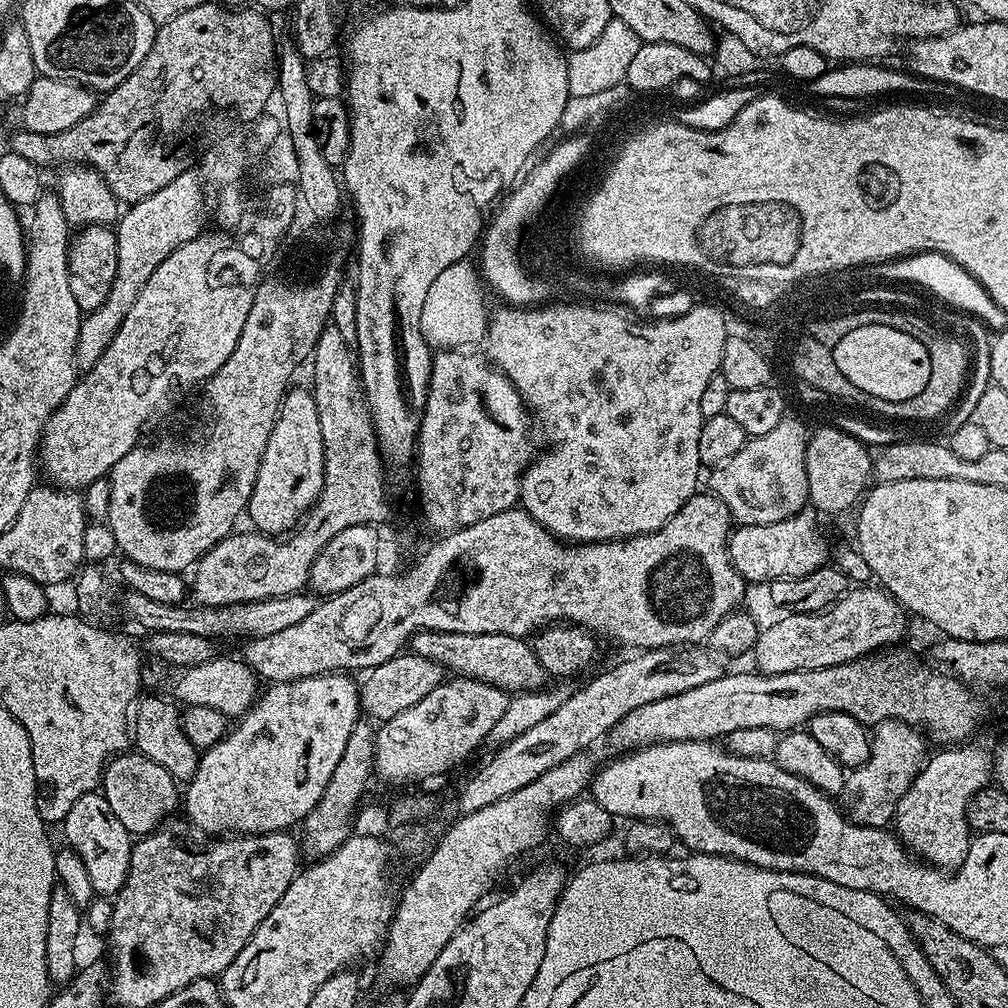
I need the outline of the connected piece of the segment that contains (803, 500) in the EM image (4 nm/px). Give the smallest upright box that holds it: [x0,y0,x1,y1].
[708,414,810,526]

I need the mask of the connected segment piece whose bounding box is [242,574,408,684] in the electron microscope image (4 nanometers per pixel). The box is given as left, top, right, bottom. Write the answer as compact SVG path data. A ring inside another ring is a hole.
M377 574L366 578L358 582L358 586L350 586L350 590L321 599L314 612L303 618L302 622L297 622L278 634L249 639L242 659L261 681L268 680L264 682L272 684L285 684L291 680L352 670L348 668L371 670L382 666L388 659L399 656L404 648L400 643L400 636L404 636L404 600L400 600L400 596L404 596L404 592L408 592L408 588L400 584L399 574Z

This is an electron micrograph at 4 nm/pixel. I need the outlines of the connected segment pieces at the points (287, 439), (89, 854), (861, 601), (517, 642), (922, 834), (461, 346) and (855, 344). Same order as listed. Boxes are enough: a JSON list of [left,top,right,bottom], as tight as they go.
[[247,387,324,534],[62,791,133,894],[754,586,910,676],[410,629,550,694],[894,742,990,870],[420,258,490,350],[837,328,930,403]]

